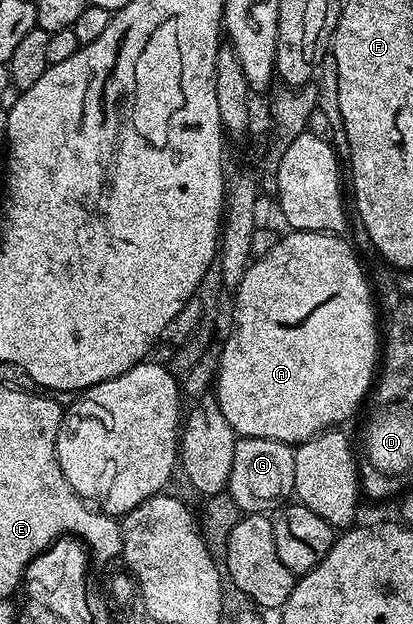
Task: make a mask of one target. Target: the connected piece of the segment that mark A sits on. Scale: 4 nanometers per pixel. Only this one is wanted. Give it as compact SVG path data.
M289 231L278 240L277 246L267 255L256 258L249 265L245 278L235 290L237 296L237 326L229 337L229 342L219 353L219 364L215 369L215 396L221 414L233 429L234 434L241 437L266 437L272 441L286 443L300 443L308 441L310 437L328 430L330 427L340 426L361 405L365 396L370 396L375 385L375 374L379 369L379 313L373 310L375 293L371 288L371 281L365 278L353 249L340 236L332 233L314 233L312 231Z

